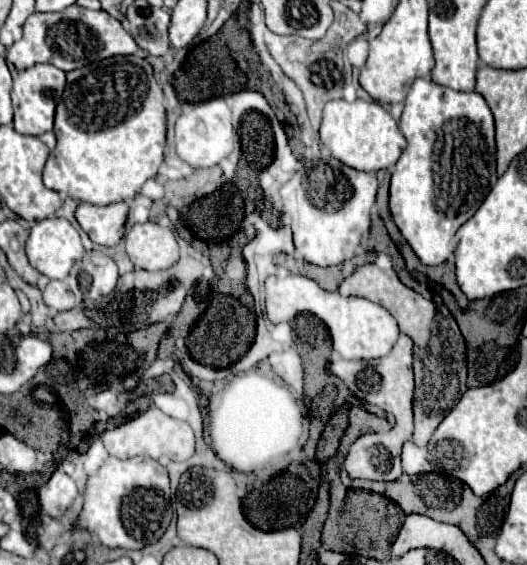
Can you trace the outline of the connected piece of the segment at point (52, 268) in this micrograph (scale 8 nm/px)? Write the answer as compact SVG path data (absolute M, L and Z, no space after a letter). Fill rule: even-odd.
M45 218L35 222L35 226L31 228L29 240L27 240L27 256L33 268L37 268L41 274L45 274L47 278L55 278L55 280L63 280L69 270L73 268L75 262L79 262L83 258L83 244L79 238L79 232L73 228L73 224L65 218Z

